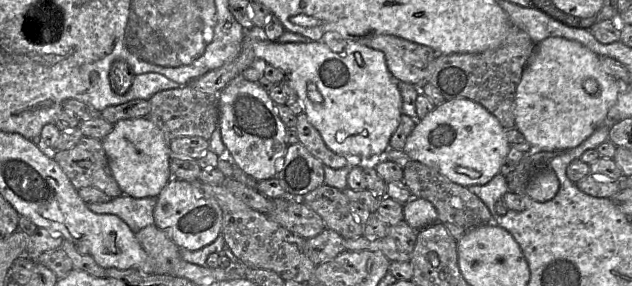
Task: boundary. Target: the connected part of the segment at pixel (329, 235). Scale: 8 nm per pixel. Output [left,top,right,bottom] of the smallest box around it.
[304,228,345,266]

